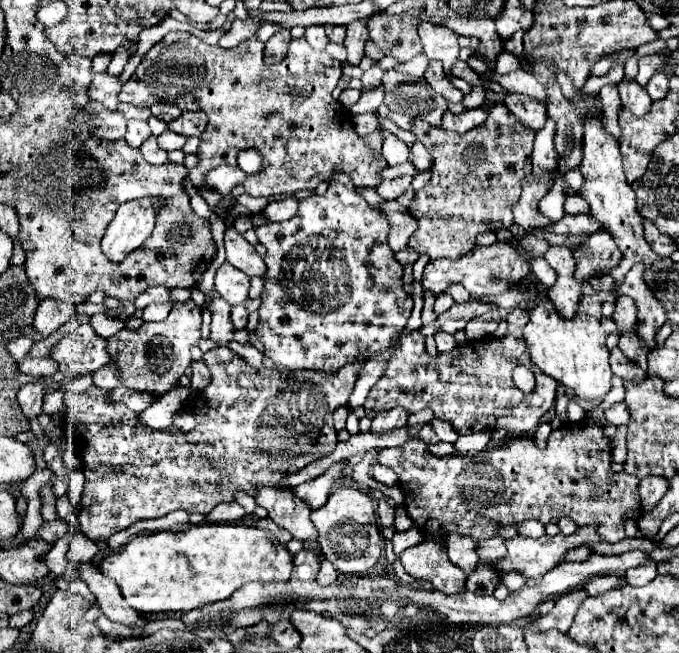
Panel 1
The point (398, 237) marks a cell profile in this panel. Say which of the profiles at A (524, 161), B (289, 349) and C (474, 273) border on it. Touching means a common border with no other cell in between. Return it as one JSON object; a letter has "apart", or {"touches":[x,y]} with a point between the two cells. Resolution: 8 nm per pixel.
{"A":{"touches":[416,222]},"B":{"touches":[389,228]},"C":"apart"}

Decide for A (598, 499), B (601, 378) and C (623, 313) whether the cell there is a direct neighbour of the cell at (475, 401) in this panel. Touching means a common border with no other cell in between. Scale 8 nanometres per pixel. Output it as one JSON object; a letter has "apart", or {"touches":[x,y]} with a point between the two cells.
{"A":{"touches":[521,435]},"B":{"touches":[550,376]},"C":"apart"}

